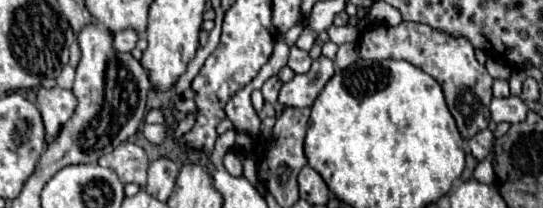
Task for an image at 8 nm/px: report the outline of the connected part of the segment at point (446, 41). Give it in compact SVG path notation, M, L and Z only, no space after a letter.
M400 22L398 26L374 24L360 38L360 58L364 60L406 60L416 68L430 74L444 92L450 114L456 120L460 136L470 140L480 130L488 128L490 122L490 102L492 102L492 76L478 64L474 48L468 40L446 36L444 32L434 32L434 28L418 22Z

